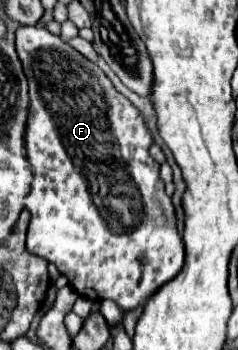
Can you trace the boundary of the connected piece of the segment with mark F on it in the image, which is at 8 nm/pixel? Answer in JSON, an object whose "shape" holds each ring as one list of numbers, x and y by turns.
{"shape":[[18,27,16,49,18,49,18,57,24,65,24,73,28,77,28,85,30,85,30,115,28,115,24,145,26,145,26,157,34,171,34,181,32,181,32,191,28,195,28,205,26,205,32,213,26,247,30,253,46,259,48,263,54,263,56,269,68,279,68,285,78,295,82,295,90,301,112,299,124,311,136,309,138,305,144,305,152,297,152,293,156,293,162,285,172,281,172,277,176,277,180,273,180,269,184,267,184,241,180,239,176,223,172,221,174,207,172,207,172,199,166,197,166,193,164,193,164,183,160,179,160,165,150,157,150,145,154,143,154,139,146,127,146,121,144,121,142,113,122,93,118,93,114,89,110,79,104,75,104,71,94,61,80,55,74,47,70,47,60,37,52,35,48,29]]}

